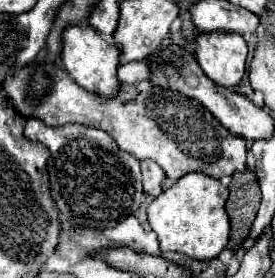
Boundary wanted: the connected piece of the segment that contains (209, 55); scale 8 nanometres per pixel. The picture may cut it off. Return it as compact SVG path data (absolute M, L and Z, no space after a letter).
M199 32L195 38L195 58L203 72L219 86L233 88L245 74L247 44L239 34L207 34Z

